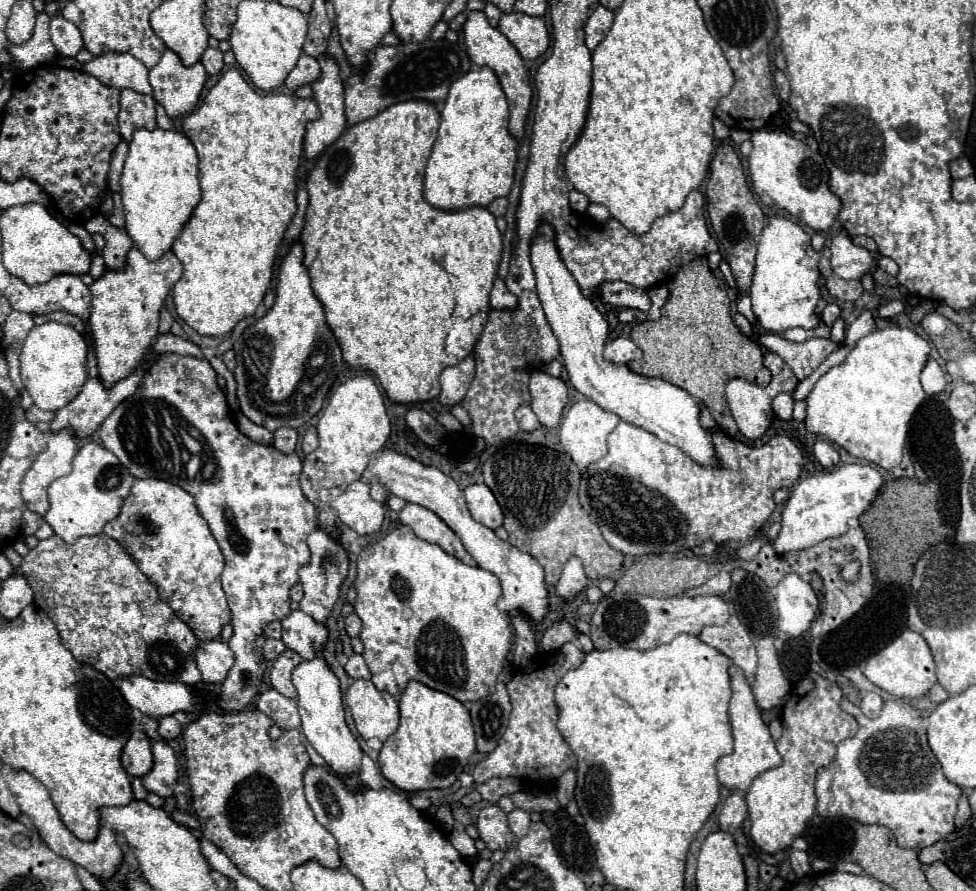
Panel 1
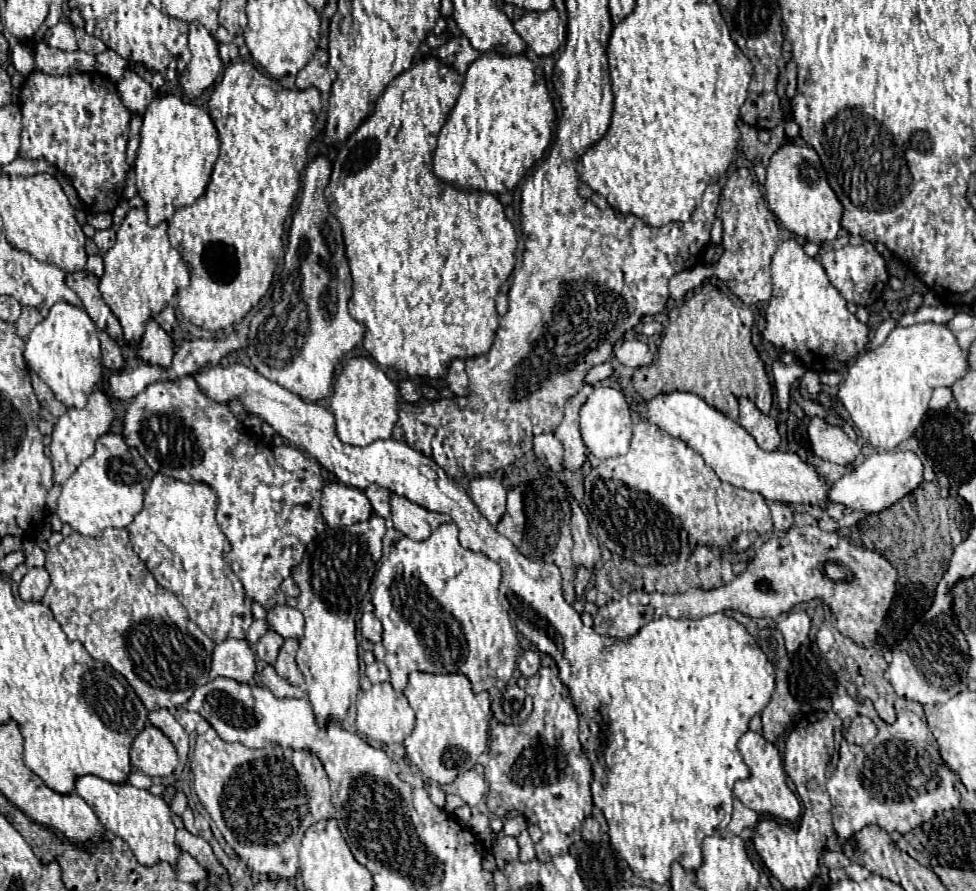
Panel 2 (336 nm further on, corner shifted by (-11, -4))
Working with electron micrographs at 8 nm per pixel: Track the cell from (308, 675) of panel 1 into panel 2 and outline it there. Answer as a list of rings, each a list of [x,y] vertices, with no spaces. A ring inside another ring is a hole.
[[[373,515],[365,523],[329,529],[307,545],[303,561],[293,569],[293,581],[301,589],[297,609],[305,617],[305,633],[299,641],[297,667],[305,677],[309,703],[321,725],[343,721],[359,693],[359,657],[355,617],[369,589],[375,565],[381,559],[385,519]]]

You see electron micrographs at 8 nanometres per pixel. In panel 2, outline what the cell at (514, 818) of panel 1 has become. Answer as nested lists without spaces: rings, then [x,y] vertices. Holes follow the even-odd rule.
[[[521,831],[519,837],[517,837],[517,843],[519,843],[519,859],[521,861],[531,861],[535,859],[535,845],[529,837],[527,831]]]

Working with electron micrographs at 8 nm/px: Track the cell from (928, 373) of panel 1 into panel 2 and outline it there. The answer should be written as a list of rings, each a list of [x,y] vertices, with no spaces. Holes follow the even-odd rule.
[[[939,387],[939,389],[933,391],[933,397],[931,397],[929,407],[935,409],[935,411],[937,411],[937,409],[945,409],[951,401],[953,401],[953,393],[951,393],[951,389],[949,389],[949,387]]]

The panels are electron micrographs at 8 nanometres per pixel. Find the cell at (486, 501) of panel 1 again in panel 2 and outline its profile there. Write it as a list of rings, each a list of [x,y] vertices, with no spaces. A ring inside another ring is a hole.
[[[491,477],[473,479],[469,485],[469,493],[477,509],[483,513],[483,517],[495,527],[505,515],[505,503],[507,503],[507,491],[501,485],[501,481]]]

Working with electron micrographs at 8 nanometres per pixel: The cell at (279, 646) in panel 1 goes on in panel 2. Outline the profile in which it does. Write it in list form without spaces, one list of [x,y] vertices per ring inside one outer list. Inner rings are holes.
[[[269,629],[269,631],[259,639],[259,643],[255,645],[255,653],[257,653],[257,657],[259,657],[261,661],[273,665],[275,659],[277,659],[277,655],[279,655],[281,645],[283,645],[283,637],[279,637],[279,633],[275,633],[273,629]]]

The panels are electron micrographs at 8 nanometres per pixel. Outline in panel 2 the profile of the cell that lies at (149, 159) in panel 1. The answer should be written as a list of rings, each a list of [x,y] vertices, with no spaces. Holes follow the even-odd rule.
[[[175,95],[155,97],[151,101],[143,115],[141,145],[135,159],[137,193],[145,201],[151,227],[169,221],[177,209],[193,205],[205,193],[217,157],[217,129],[203,107]]]

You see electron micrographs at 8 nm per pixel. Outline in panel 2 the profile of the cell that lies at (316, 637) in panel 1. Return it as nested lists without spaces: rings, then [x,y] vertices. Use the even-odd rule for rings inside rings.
[[[273,607],[267,611],[267,623],[283,639],[301,639],[303,637],[303,615],[293,607]]]

